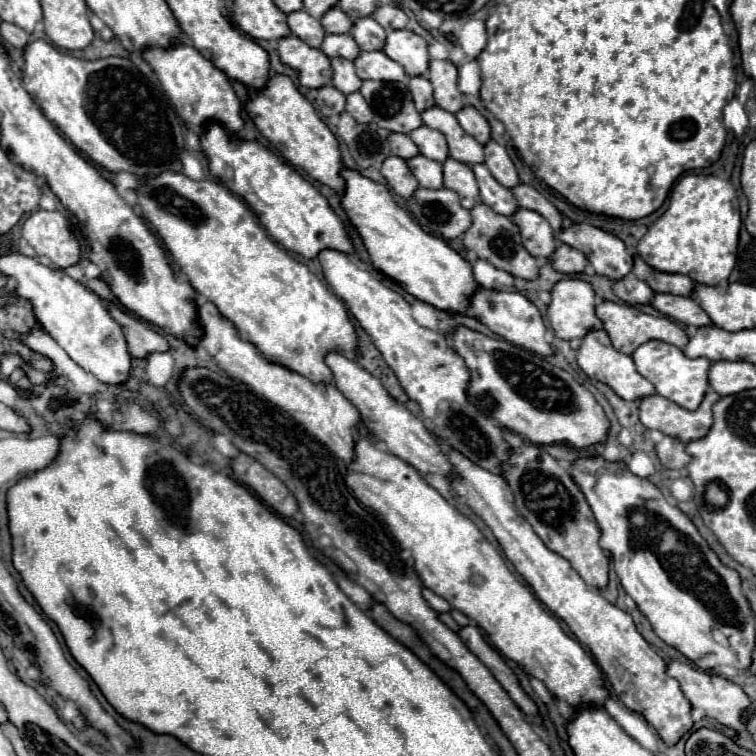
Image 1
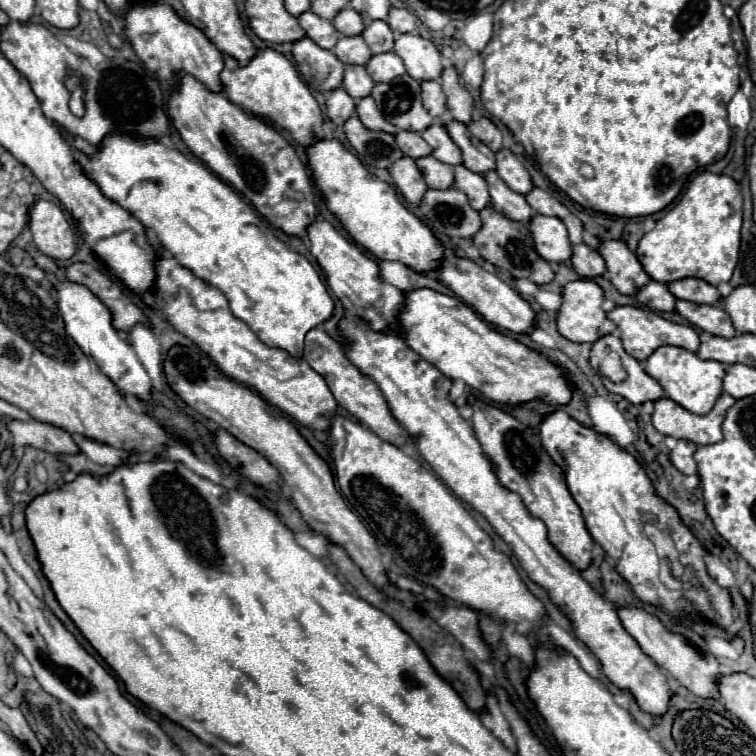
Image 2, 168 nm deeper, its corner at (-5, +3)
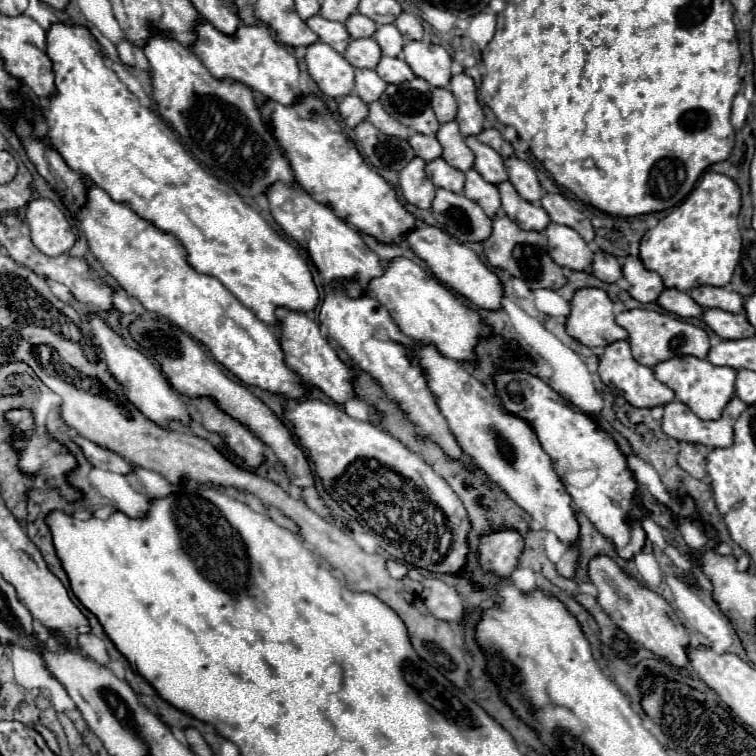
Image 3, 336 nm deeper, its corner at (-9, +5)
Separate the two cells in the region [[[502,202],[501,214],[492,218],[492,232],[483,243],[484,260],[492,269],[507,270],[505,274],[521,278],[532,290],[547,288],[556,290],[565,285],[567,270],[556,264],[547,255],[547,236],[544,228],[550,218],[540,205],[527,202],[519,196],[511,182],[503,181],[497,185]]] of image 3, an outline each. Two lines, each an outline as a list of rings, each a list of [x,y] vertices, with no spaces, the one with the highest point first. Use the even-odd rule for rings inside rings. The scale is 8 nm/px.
[[[503,181],[497,185],[502,202],[501,212],[526,230],[544,231],[550,218],[540,205],[527,202],[519,196],[511,182]]]
[[[501,213],[492,218],[492,232],[483,243],[484,260],[492,269],[501,271],[507,270],[505,274],[515,278],[521,278],[527,282],[532,290],[547,288],[556,290],[565,285],[567,270],[556,264],[547,255],[547,236],[544,231],[522,229],[511,217]]]

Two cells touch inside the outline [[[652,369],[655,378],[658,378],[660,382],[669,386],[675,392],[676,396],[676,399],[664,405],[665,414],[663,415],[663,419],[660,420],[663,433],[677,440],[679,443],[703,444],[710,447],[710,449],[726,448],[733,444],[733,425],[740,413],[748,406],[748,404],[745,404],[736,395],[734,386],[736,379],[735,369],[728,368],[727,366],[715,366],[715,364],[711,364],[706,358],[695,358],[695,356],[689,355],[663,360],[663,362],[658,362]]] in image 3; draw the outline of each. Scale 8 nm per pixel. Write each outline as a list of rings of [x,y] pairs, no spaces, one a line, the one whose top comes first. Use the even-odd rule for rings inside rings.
[[[677,356],[658,362],[652,369],[655,378],[675,392],[676,400],[689,406],[701,420],[718,420],[725,405],[736,395],[736,370],[727,366],[715,366],[706,358]]]
[[[734,395],[718,420],[701,420],[689,406],[672,400],[664,405],[663,419],[660,420],[663,433],[680,442],[703,444],[713,448],[726,448],[733,444],[733,425],[741,412],[746,409],[745,404]]]

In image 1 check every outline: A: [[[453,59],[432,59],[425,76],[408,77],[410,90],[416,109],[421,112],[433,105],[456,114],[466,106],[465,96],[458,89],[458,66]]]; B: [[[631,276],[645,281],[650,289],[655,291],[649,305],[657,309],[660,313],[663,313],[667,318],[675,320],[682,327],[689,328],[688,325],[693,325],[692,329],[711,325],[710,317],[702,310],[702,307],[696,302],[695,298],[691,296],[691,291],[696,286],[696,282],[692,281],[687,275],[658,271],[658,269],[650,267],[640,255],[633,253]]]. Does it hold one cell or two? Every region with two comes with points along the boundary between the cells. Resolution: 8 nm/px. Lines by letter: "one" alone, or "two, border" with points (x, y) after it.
A: two, border (425, 76), (432, 87), (435, 104)
B: two, border (654, 292), (671, 292), (673, 294), (690, 296)

